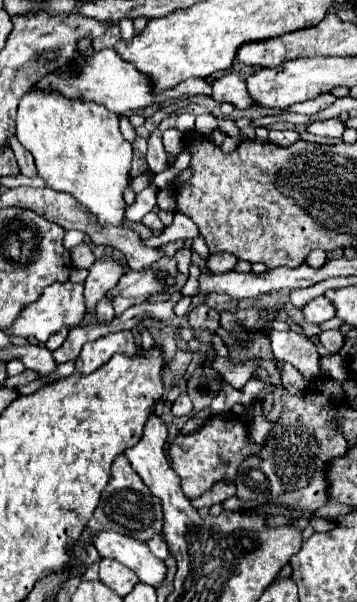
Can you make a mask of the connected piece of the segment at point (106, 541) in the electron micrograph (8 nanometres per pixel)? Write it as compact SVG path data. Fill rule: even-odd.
M103 530L103 532L95 534L91 542L97 548L97 552L101 554L101 558L113 558L113 560L125 564L127 568L131 568L137 574L139 582L143 582L143 584L157 586L157 584L161 584L161 580L167 574L165 564L149 552L147 544L139 542L131 536L117 534L113 530Z

